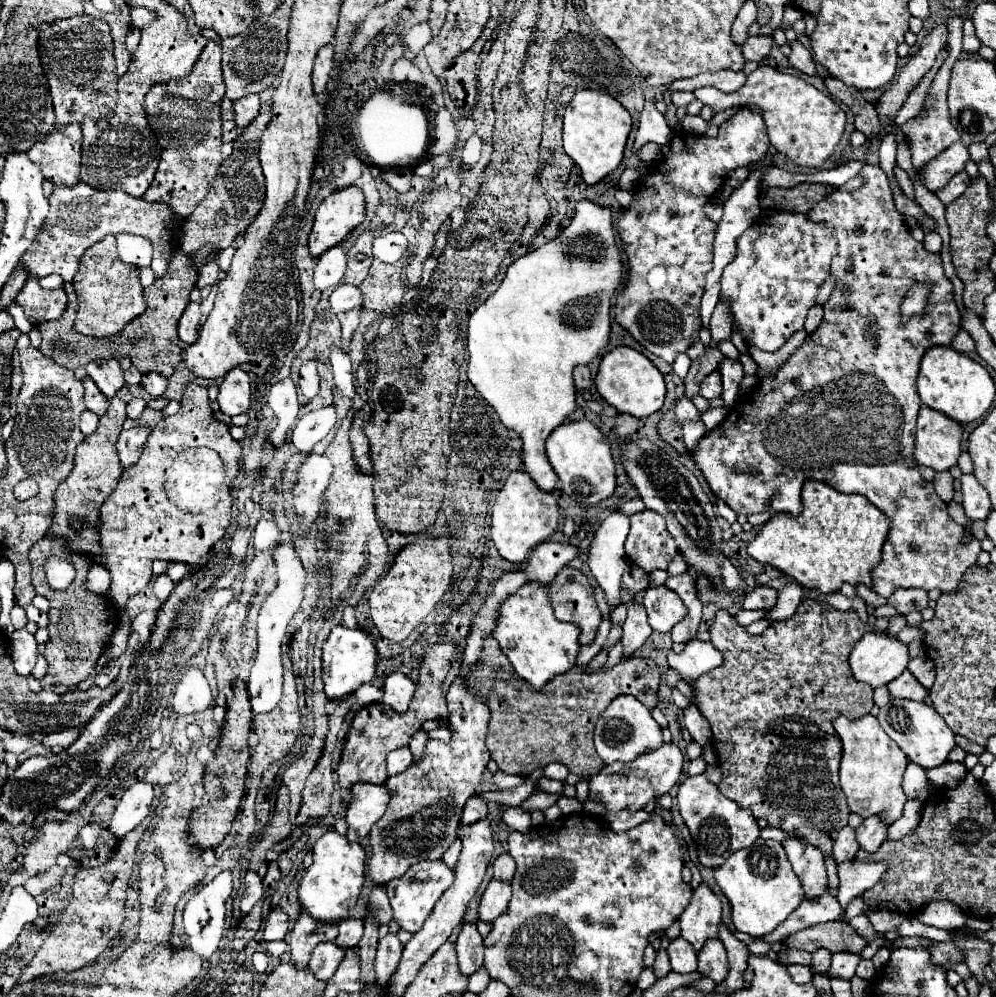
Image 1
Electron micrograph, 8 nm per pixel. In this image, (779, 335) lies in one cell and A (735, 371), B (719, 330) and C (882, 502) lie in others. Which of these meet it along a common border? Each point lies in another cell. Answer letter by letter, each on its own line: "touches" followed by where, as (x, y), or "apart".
A: apart
B: touches (728, 309)
C: touches (831, 234)

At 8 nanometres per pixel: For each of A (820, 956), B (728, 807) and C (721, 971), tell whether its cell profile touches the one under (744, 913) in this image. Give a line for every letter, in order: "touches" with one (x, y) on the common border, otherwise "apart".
A: apart
B: touches (737, 851)
C: apart

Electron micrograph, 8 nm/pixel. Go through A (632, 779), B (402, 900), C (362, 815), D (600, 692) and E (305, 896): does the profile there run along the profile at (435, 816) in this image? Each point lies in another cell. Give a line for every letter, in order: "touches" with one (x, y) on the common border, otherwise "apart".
A: apart
B: touches (402, 876)
C: touches (384, 812)
D: touches (488, 711)
E: touches (366, 861)

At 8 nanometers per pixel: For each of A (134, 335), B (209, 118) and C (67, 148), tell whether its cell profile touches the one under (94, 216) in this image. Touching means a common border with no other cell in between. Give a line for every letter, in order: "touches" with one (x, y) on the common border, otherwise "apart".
A: touches (168, 264)
B: touches (166, 205)
C: touches (66, 186)

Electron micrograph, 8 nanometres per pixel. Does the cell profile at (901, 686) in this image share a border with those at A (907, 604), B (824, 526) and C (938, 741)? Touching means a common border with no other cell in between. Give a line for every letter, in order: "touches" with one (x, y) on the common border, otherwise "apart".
A: apart
B: apart
C: touches (909, 699)

